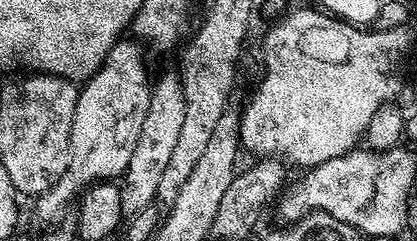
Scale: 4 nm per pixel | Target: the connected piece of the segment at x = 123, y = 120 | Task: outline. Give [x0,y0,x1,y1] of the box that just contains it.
[36,39,151,225]

